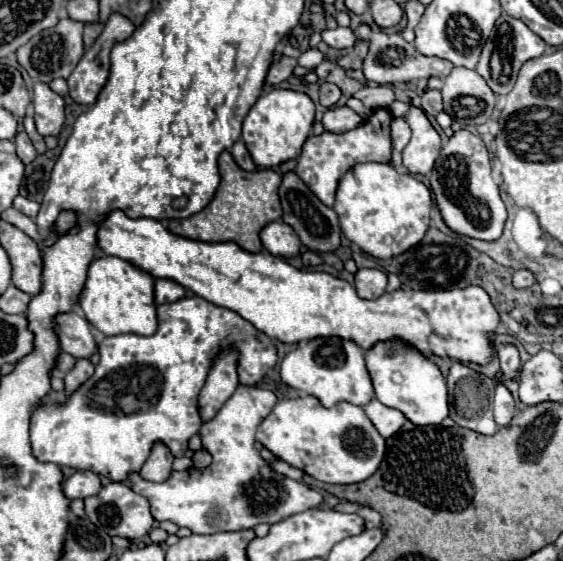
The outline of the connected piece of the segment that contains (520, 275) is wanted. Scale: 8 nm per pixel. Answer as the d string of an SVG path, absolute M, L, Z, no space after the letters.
M515 270L511 284L515 288L529 288L529 286L535 284L535 276L529 270Z

